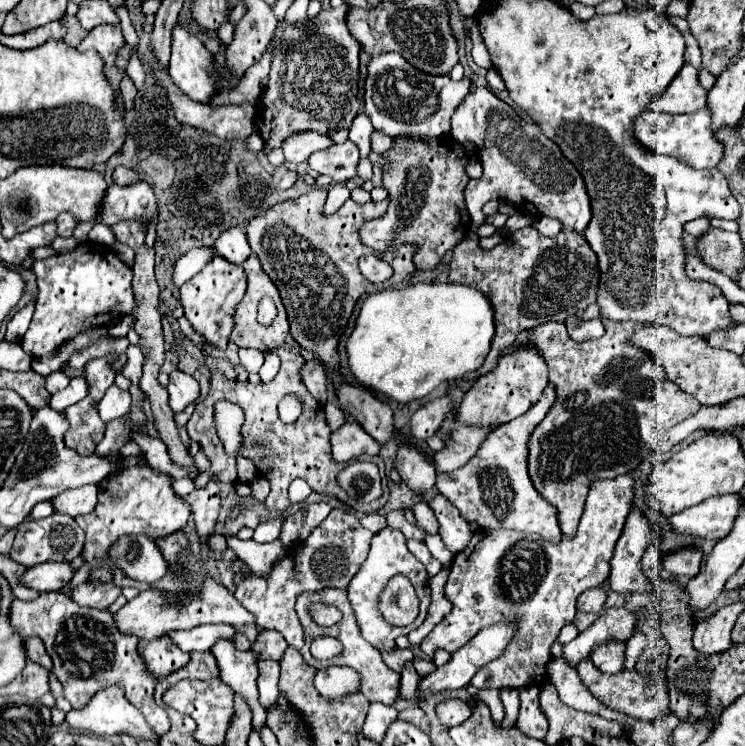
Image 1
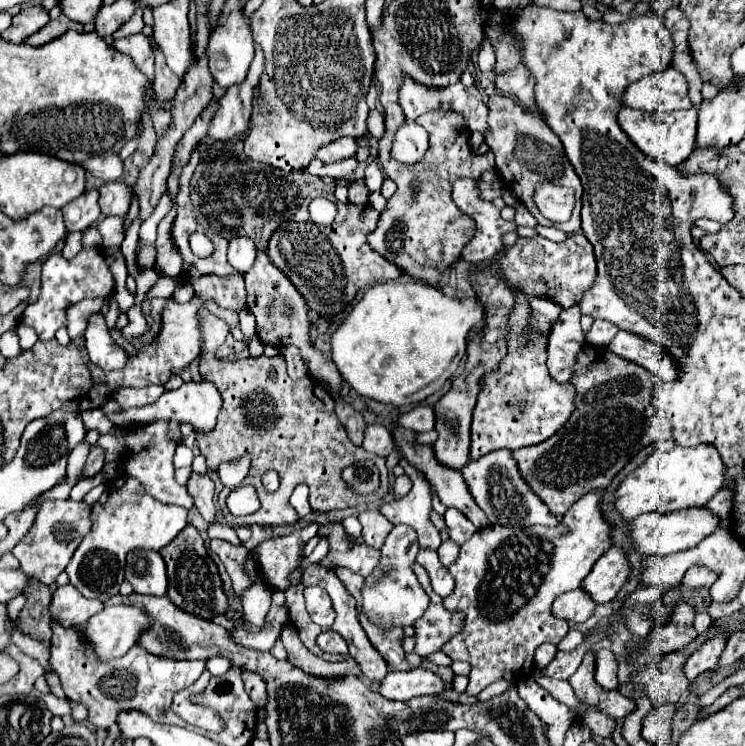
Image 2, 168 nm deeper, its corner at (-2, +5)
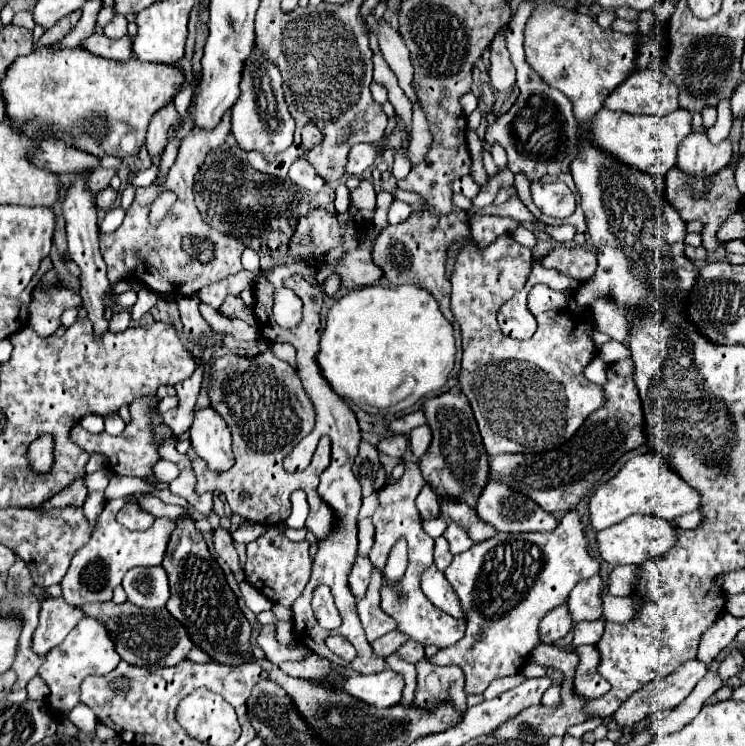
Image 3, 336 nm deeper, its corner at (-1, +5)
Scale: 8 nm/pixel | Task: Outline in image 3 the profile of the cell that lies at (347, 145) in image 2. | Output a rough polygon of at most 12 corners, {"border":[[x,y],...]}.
{"border":[[370,143],[350,149],[346,161],[348,175],[366,171],[378,155]]}

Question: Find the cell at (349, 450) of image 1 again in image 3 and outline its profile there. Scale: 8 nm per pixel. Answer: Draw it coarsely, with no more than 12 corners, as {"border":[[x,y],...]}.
{"border":[[390,435],[378,441],[378,451],[402,457],[406,451],[404,435]]}

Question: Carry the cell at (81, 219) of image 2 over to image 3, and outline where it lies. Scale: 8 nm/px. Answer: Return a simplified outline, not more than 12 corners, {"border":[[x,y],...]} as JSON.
{"border":[[114,169],[92,171],[88,177],[88,193],[92,203],[96,195],[110,185]]}

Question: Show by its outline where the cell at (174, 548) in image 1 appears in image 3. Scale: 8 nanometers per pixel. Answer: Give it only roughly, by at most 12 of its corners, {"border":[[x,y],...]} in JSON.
{"border":[[194,521],[162,567],[166,609],[224,665],[252,657],[250,623]]}

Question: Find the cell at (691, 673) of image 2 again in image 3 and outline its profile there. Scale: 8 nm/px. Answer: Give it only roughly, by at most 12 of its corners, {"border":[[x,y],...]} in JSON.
{"border":[[684,663],[620,705],[612,719],[634,727],[654,711],[674,709],[708,667]]}

